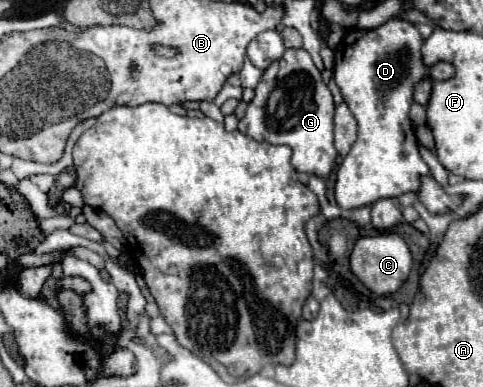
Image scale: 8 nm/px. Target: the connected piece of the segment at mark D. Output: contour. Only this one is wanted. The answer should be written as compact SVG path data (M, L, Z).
M389 19L371 31L349 31L335 49L335 81L359 123L359 135L351 151L337 169L335 199L343 209L373 205L385 197L399 197L419 189L419 177L429 175L429 167L419 155L415 129L409 121L413 87L425 77L443 81L453 77L449 63L427 69L421 61L423 39L405 19Z

